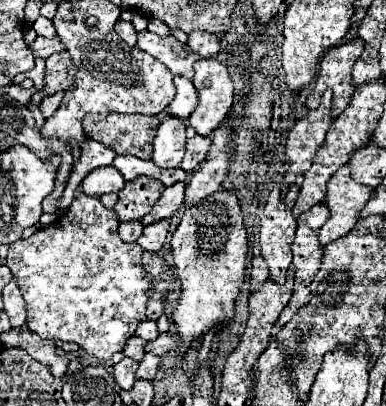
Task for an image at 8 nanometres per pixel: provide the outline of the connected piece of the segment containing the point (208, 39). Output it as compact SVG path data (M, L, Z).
M201 30L191 32L187 44L195 54L199 54L199 58L213 58L219 52L219 38L209 32L201 32Z

